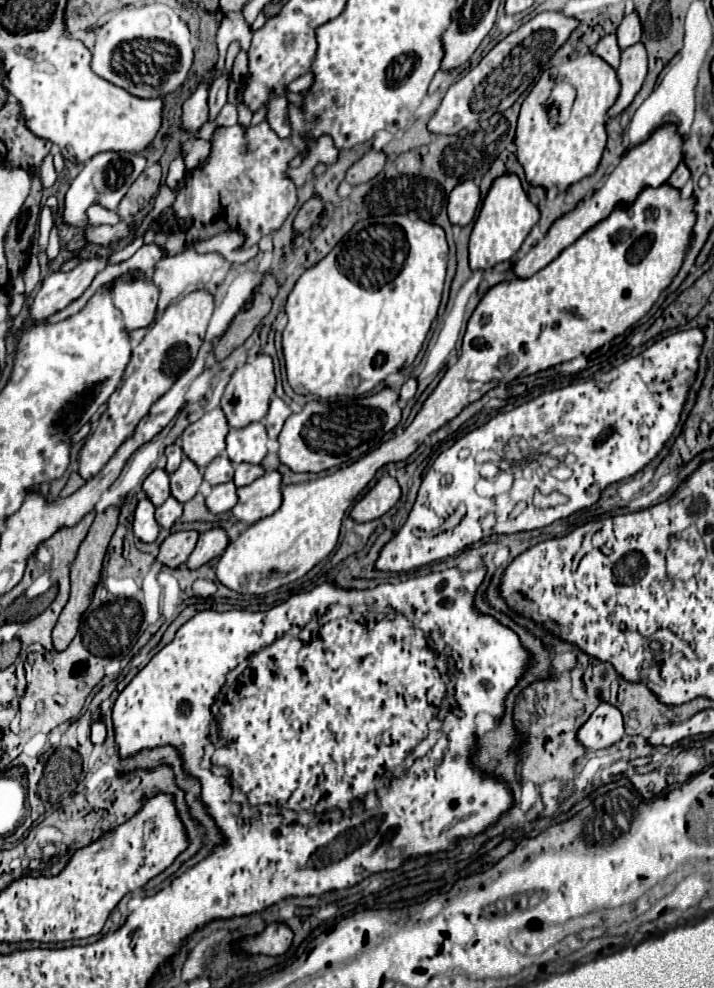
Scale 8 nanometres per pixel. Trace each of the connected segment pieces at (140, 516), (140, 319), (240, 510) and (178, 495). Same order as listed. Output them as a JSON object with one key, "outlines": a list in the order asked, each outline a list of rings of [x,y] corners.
{"outlines":[[[[144,498],[138,502],[134,512],[134,536],[140,542],[154,542],[158,538],[158,524],[154,520],[154,504]]],[[[132,272],[134,282],[116,280],[114,286],[114,306],[122,310],[126,330],[136,330],[140,326],[148,326],[156,314],[158,302],[158,286],[146,280],[142,272]]],[[[266,472],[262,478],[254,480],[252,484],[238,488],[238,502],[230,510],[236,522],[246,526],[274,514],[282,504],[282,484],[278,472]]],[[[182,458],[180,468],[170,474],[170,488],[172,488],[172,496],[184,504],[188,500],[194,498],[194,494],[198,492],[198,486],[202,482],[202,474],[196,468],[196,464],[188,458]]]]}

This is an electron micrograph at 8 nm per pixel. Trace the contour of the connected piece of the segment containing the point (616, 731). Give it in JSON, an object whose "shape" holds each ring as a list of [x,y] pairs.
{"shape":[[[600,702],[590,720],[584,724],[584,728],[578,732],[578,740],[588,750],[608,748],[614,742],[618,742],[624,736],[624,724],[622,714],[616,706],[608,702]]]}

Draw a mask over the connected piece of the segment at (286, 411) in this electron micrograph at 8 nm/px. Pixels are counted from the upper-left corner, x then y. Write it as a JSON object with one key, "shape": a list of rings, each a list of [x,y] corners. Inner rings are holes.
{"shape":[[[276,396],[270,400],[270,410],[268,410],[266,418],[264,418],[264,426],[266,426],[268,438],[276,440],[278,432],[282,430],[284,422],[286,422],[286,418],[288,418],[290,414],[292,414],[292,410],[284,404],[284,400],[280,400],[280,398],[276,398]]]}

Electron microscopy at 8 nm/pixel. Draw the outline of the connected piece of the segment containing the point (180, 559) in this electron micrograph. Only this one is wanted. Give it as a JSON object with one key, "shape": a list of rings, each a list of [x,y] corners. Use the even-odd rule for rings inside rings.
{"shape":[[[190,530],[190,532],[176,532],[170,534],[162,544],[160,544],[160,552],[156,556],[156,562],[168,566],[168,568],[178,568],[182,566],[190,552],[194,550],[198,540],[198,532]]]}

